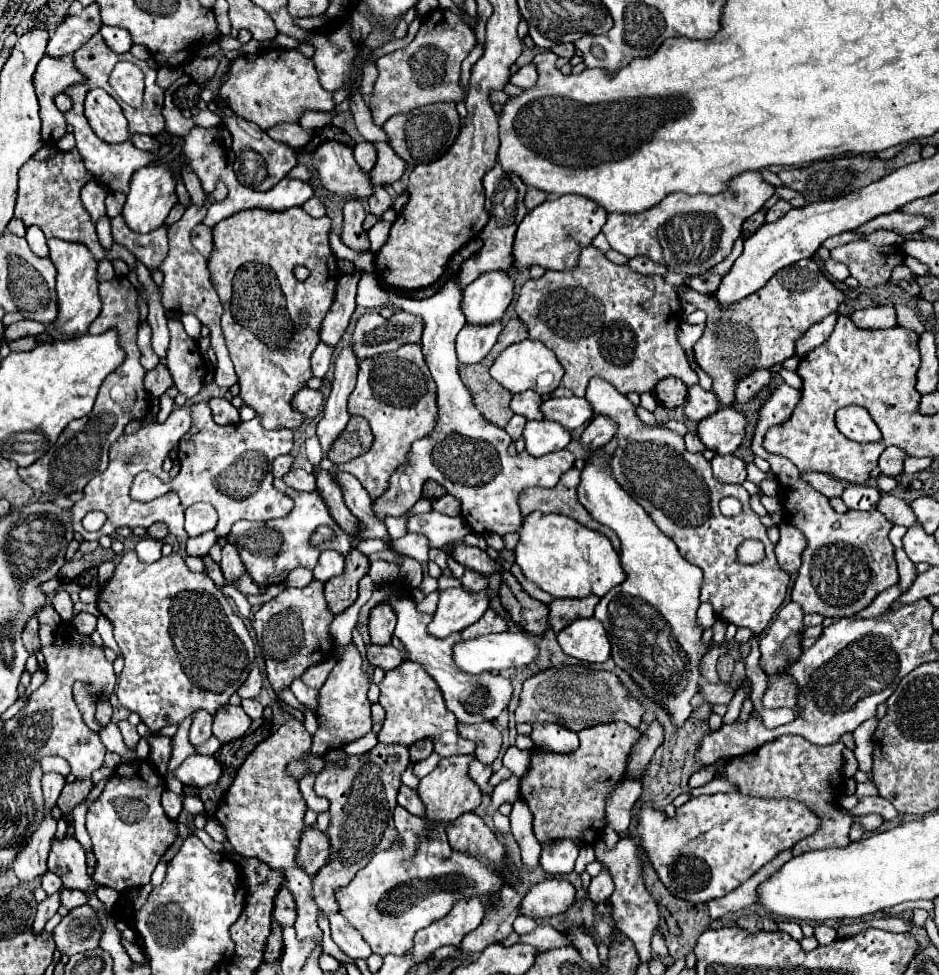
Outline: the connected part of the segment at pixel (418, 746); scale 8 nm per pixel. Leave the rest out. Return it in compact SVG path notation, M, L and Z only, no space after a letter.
M416 741L414 745L410 745L410 759L412 761L422 761L432 753L432 745L430 741Z

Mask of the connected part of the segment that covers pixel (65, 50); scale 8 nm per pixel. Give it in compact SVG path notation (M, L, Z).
M92 3L82 9L80 15L66 15L66 19L58 25L58 29L48 39L48 49L52 57L62 57L80 49L92 35L96 35L102 27L98 3Z

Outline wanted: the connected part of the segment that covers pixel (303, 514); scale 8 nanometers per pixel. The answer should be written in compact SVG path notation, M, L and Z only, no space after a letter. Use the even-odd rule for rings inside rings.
M312 491L308 495L290 495L290 497L294 501L294 511L288 517L268 521L268 523L238 521L238 525L234 525L230 535L226 537L230 543L236 545L246 571L252 575L252 579L258 585L278 585L278 583L286 581L288 573L296 567L314 569L316 561L324 549L332 547L332 549L340 551L342 555L346 555L352 549L352 537L346 535L336 525L336 521L330 517L322 497L318 497L316 491ZM320 525L328 525L334 531L334 539L324 541L322 545L312 545L310 537L312 537L314 529L318 529Z

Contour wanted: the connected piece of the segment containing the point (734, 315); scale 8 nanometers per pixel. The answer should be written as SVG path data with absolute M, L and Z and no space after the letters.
M802 259L778 273L778 277L772 277L766 285L766 289L760 289L758 293L752 293L746 297L746 301L740 301L738 305L730 305L730 309L722 309L720 305L698 305L698 309L704 309L708 313L706 327L702 337L694 345L694 359L696 363L714 379L712 391L718 395L720 405L732 405L734 403L734 385L752 373L754 369L770 369L774 365L784 363L796 353L796 341L818 321L822 321L826 315L834 313L842 301L846 301L846 293L836 289L824 273L818 269L818 265L812 259Z

